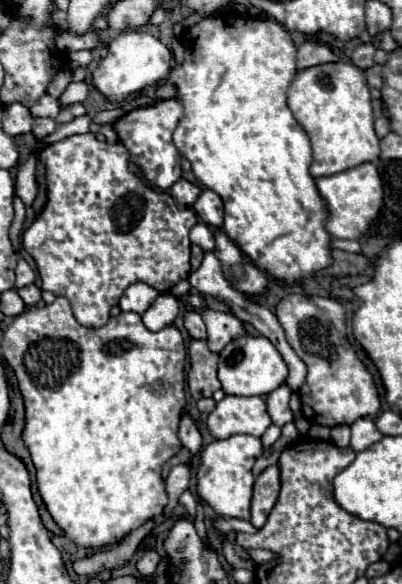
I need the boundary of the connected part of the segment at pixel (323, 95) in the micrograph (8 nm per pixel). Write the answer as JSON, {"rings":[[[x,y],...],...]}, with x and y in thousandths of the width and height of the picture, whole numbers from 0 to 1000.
{"rings":[[[851,104],[756,118],[726,139],[716,152],[716,183],[771,235],[781,259],[771,286],[776,303],[836,300],[940,272],[945,252],[930,228],[920,156],[905,139],[910,132],[896,115]]]}

